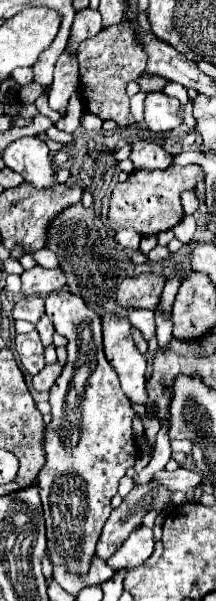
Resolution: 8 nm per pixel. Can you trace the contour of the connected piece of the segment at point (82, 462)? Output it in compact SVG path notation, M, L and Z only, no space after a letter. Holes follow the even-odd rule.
M59 290L59 292L49 294L45 298L45 310L47 310L47 316L51 318L53 326L57 326L55 332L63 334L69 340L67 366L49 392L53 420L49 426L45 426L45 438L43 438L45 464L39 472L41 502L43 502L45 526L47 526L47 550L49 550L49 560L53 566L67 566L69 572L73 572L77 576L87 576L91 560L95 556L95 544L99 540L99 532L103 530L103 524L107 522L107 518L113 510L111 498L117 494L117 486L119 486L121 478L137 462L139 450L137 450L135 434L131 428L131 420L135 416L135 410L131 406L131 400L127 400L127 396L123 396L123 390L119 388L119 378L115 376L115 370L111 368L111 364L105 358L103 340L101 340L101 318L93 310L89 310L79 296L75 296L67 290ZM83 326L91 330L91 350L89 352L81 350L79 334L83 332ZM81 370L87 372L85 380L79 380Z

